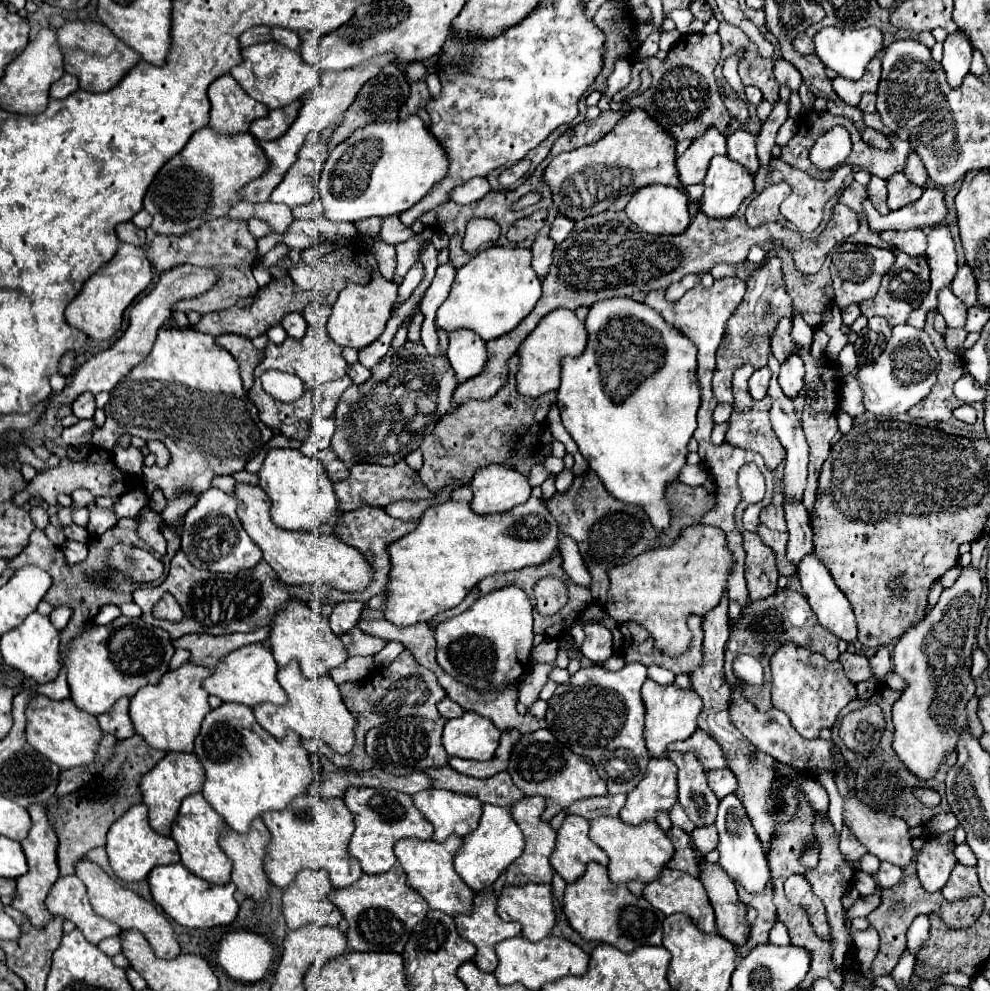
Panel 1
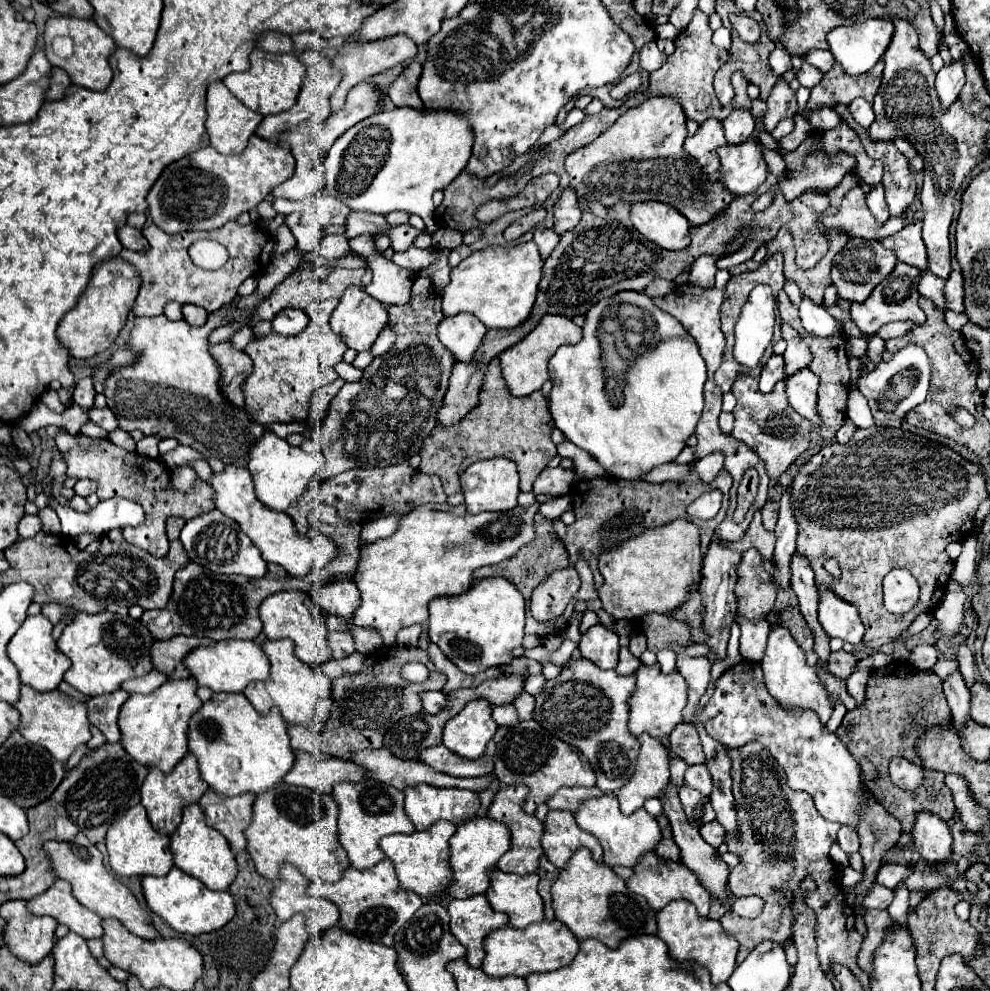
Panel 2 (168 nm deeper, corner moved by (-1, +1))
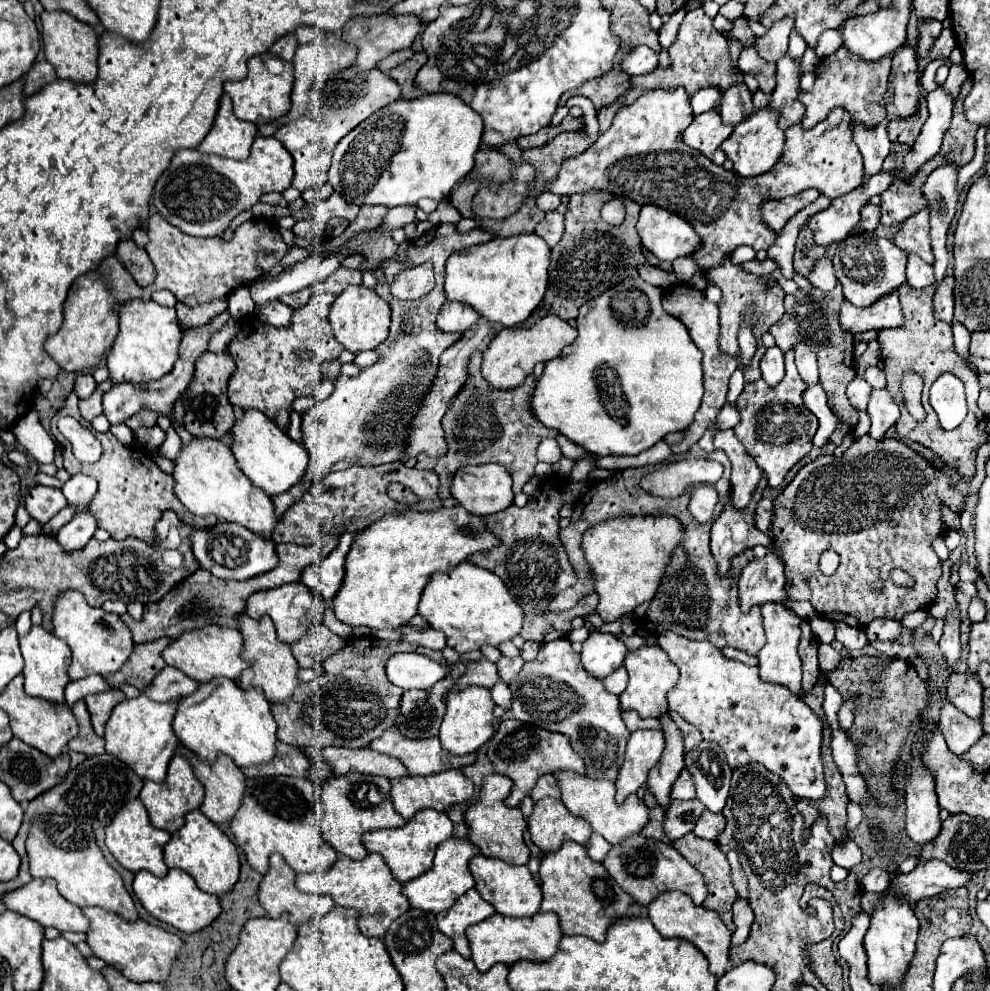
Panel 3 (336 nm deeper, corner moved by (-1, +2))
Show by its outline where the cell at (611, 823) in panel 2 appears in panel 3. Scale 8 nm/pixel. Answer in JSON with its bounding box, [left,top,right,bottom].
[554,772,648,846]

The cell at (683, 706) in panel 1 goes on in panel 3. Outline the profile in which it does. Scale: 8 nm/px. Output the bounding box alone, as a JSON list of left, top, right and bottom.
[620,646,680,718]

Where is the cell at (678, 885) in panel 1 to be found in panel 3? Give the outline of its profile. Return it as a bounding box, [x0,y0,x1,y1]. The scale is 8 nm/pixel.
[604,834,708,906]

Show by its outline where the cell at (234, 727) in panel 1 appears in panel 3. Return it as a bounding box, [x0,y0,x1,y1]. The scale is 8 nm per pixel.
[172,678,278,768]

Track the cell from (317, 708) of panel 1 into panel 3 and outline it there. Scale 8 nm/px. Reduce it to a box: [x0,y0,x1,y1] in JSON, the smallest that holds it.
[236,616,300,704]

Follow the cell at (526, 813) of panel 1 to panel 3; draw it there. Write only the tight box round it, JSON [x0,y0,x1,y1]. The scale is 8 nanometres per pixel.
[466,774,530,866]

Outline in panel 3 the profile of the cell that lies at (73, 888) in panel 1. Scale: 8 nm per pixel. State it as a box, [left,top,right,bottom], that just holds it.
[2,878,90,932]

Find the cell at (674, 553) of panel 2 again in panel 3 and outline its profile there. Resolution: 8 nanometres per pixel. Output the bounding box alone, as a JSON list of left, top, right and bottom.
[582,516,684,622]

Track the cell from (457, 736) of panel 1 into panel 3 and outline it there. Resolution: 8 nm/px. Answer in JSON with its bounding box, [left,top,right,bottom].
[440,686,494,756]

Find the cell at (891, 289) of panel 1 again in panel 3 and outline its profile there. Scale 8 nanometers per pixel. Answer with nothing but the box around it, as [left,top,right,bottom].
[840,290,902,334]

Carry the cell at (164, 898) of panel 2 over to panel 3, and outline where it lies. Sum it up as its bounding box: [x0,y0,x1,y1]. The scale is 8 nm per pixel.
[134,870,222,934]

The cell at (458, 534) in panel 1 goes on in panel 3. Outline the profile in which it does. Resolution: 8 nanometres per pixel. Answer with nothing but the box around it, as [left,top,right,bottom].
[334,506,500,630]

